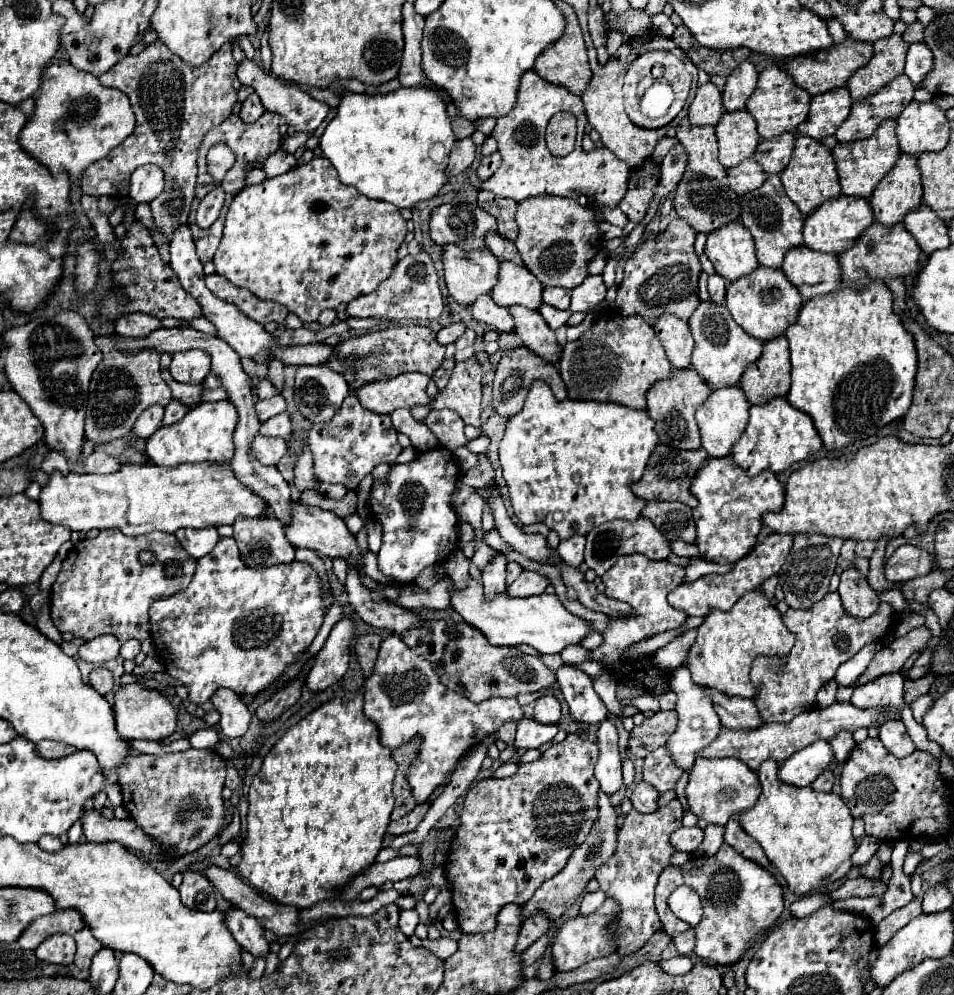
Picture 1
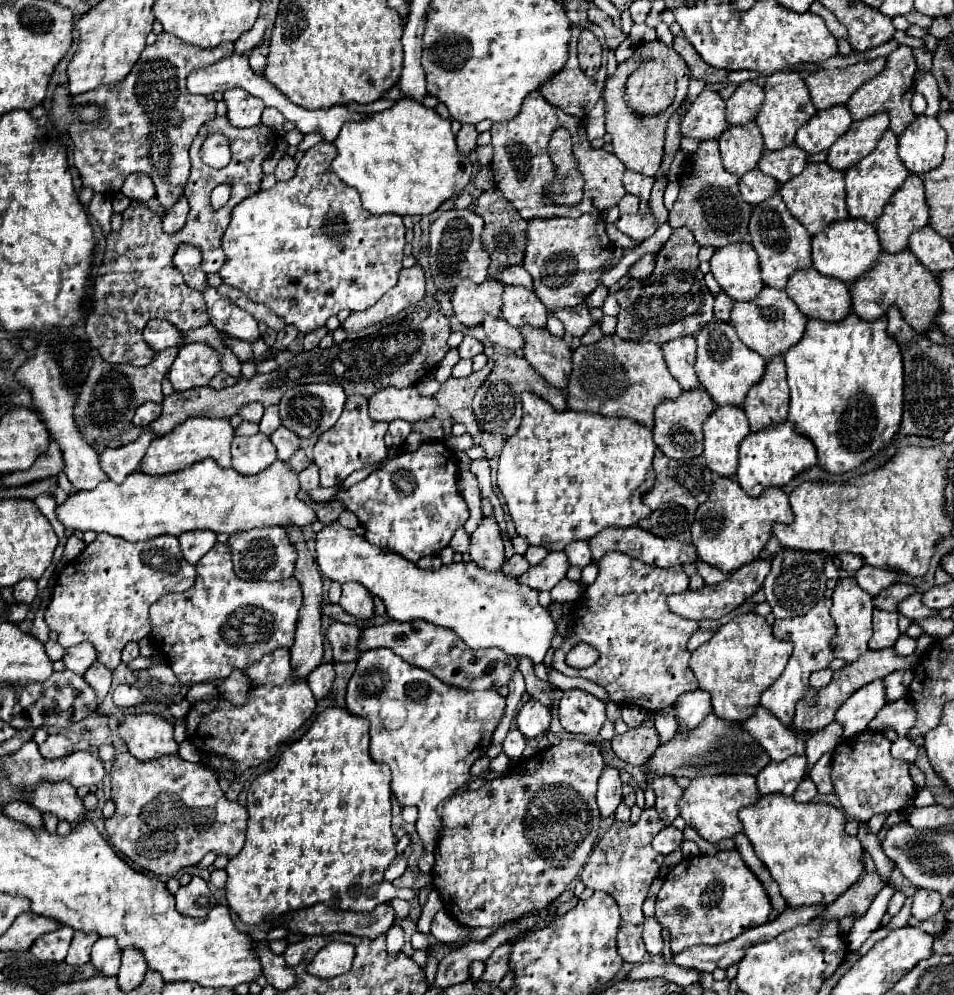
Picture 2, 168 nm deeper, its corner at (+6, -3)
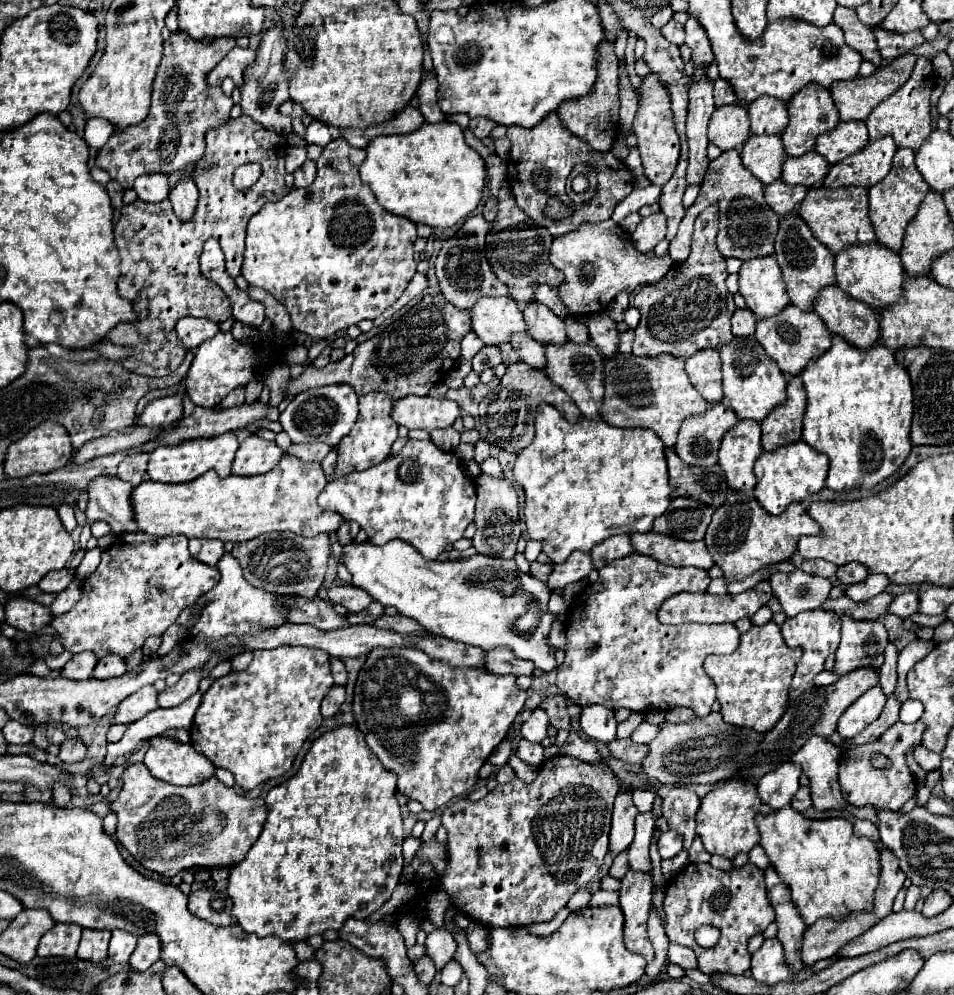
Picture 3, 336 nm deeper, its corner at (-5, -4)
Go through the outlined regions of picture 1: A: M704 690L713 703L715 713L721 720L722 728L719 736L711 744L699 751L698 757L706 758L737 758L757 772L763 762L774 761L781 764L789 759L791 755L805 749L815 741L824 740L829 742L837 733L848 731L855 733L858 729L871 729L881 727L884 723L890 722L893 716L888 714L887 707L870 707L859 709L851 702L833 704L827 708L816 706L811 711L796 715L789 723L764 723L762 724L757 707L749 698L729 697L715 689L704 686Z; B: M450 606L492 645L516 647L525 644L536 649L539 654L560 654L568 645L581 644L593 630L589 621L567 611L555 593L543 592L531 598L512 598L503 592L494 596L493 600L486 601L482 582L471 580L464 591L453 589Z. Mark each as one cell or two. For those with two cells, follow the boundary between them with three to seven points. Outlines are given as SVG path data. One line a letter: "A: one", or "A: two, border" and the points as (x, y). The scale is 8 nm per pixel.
A: two, border (762, 724), (753, 728), (722, 727)
B: one

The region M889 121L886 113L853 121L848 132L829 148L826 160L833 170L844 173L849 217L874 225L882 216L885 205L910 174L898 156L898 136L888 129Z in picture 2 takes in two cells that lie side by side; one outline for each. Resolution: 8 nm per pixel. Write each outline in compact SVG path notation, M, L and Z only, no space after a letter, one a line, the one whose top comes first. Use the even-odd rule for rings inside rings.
M886 113L853 121L848 132L829 148L827 165L843 173L856 166L862 158L873 152L882 134L888 130L889 121L890 117Z
M888 129L882 134L882 138L873 152L844 173L849 217L876 225L883 214L885 205L889 203L897 189L905 183L909 174L909 170L906 169L905 164L898 156L898 136Z

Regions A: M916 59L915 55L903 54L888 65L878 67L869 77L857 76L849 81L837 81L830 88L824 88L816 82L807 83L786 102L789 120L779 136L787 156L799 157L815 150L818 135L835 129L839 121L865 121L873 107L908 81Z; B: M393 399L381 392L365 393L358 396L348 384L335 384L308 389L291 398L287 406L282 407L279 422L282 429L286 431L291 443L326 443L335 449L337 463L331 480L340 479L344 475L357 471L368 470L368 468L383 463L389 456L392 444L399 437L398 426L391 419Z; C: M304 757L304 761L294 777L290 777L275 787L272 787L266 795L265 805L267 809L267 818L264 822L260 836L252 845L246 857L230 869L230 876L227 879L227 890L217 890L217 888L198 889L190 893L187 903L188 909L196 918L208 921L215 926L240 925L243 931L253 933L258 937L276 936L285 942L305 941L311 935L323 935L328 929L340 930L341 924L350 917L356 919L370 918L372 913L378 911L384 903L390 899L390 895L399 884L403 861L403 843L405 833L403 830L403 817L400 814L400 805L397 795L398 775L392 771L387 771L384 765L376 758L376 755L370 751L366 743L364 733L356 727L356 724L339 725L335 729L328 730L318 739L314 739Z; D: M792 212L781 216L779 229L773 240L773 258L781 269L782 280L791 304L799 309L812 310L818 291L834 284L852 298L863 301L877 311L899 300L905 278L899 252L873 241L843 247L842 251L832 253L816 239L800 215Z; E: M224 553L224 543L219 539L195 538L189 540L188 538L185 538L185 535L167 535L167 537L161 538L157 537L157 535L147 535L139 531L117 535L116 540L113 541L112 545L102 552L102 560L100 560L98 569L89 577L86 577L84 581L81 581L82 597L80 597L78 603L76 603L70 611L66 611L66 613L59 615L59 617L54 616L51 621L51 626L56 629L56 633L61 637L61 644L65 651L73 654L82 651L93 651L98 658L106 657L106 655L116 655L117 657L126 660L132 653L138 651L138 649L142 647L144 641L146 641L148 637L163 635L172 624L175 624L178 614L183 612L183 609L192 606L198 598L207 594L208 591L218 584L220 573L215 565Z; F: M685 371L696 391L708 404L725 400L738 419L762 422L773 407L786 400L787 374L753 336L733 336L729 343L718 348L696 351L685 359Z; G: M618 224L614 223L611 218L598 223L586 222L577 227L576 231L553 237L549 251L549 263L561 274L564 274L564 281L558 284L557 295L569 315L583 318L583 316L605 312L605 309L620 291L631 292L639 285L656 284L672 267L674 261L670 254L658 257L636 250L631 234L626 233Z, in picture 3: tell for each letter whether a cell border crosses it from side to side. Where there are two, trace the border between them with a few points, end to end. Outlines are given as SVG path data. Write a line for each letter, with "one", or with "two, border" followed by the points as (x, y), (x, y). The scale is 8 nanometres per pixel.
A: two, border (829, 88), (829, 95), (841, 120)
B: two, border (359, 396), (358, 414), (353, 425), (339, 441), (335, 449)
C: two, border (227, 890), (226, 894), (232, 901), (230, 912), (237, 923)
D: two, border (835, 253), (833, 261), (835, 284)
E: two, border (189, 540), (188, 552), (197, 560), (214, 566)
F: two, border (717, 348), (721, 362), (723, 399)
G: one

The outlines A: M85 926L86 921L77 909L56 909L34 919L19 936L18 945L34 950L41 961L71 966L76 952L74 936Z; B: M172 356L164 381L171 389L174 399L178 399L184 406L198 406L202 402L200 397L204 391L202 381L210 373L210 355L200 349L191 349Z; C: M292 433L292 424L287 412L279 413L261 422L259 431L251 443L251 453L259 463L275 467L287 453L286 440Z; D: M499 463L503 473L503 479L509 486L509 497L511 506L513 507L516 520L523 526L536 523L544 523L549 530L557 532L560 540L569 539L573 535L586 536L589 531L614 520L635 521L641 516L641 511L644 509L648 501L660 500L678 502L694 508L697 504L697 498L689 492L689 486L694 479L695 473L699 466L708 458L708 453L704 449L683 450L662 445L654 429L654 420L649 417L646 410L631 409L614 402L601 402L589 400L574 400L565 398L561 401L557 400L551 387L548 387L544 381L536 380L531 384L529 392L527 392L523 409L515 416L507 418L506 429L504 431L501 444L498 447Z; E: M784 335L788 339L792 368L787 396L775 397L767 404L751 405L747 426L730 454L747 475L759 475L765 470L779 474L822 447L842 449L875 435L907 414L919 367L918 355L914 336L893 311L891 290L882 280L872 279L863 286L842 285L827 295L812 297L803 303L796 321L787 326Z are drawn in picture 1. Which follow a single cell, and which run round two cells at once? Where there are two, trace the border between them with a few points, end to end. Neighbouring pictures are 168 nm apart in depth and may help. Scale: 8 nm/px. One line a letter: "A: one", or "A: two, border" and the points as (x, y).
A: two, border (73, 936), (65, 933), (54, 934), (45, 938), (33, 949)
B: two, border (166, 373), (169, 373), (180, 382), (201, 384)
C: two, border (258, 434), (278, 436), (285, 440)
D: two, border (658, 441), (648, 456), (641, 476), (630, 486), (630, 490), (636, 496), (647, 502)
E: two, border (786, 396), (785, 399), (792, 406), (802, 410), (810, 418), (823, 446)

